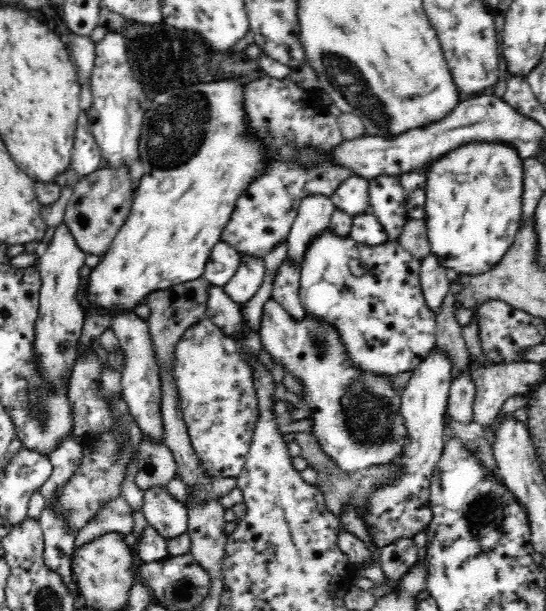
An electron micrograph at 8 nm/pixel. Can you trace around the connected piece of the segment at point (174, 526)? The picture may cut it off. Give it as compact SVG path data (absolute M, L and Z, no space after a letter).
M165 488L144 490L144 518L168 542L187 532L188 508L183 502L172 499Z

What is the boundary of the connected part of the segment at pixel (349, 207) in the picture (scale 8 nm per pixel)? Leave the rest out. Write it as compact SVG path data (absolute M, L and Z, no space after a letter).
M355 175L348 178L346 182L338 186L331 200L335 211L342 211L350 216L373 214L369 202L369 184L364 177Z

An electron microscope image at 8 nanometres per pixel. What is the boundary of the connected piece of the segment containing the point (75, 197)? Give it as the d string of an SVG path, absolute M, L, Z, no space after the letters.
M106 167L81 177L77 182L66 206L63 224L68 227L82 252L102 256L124 224L135 195L131 186L134 182L129 180L129 176L127 168Z

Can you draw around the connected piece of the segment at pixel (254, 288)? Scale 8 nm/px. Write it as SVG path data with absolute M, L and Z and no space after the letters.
M242 256L240 268L230 278L230 282L223 286L223 291L228 295L228 298L242 307L258 292L263 283L264 273L264 260Z

